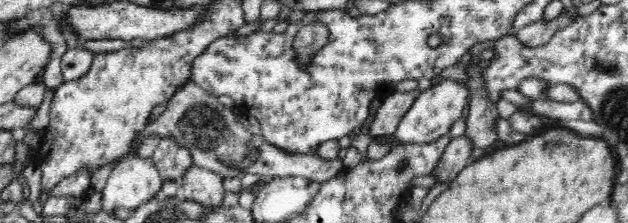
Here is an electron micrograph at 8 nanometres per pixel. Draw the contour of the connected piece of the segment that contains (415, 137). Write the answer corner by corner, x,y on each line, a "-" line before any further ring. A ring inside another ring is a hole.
443,79
438,86
424,89
403,114
394,132
394,138
408,144
430,144
438,140
449,132
456,120
462,118
462,110
469,103
467,96
468,90
464,84
449,79

